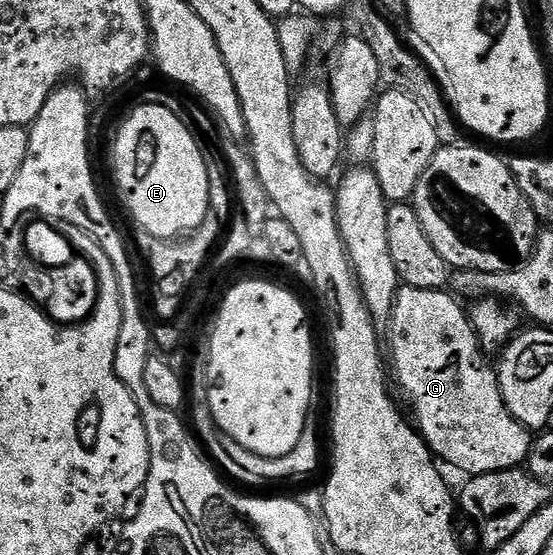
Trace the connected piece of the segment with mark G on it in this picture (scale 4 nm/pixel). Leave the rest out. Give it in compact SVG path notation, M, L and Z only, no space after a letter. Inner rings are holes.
M407 287L399 288L394 297L394 309L390 312L388 322L388 361L394 364L399 387L410 396L416 428L435 458L442 460L443 457L448 464L455 465L465 475L499 473L505 469L525 466L530 456L531 430L508 411L498 386L498 374L486 362L487 354L470 326L467 310L461 309L453 299L449 292L441 289L418 290Z

